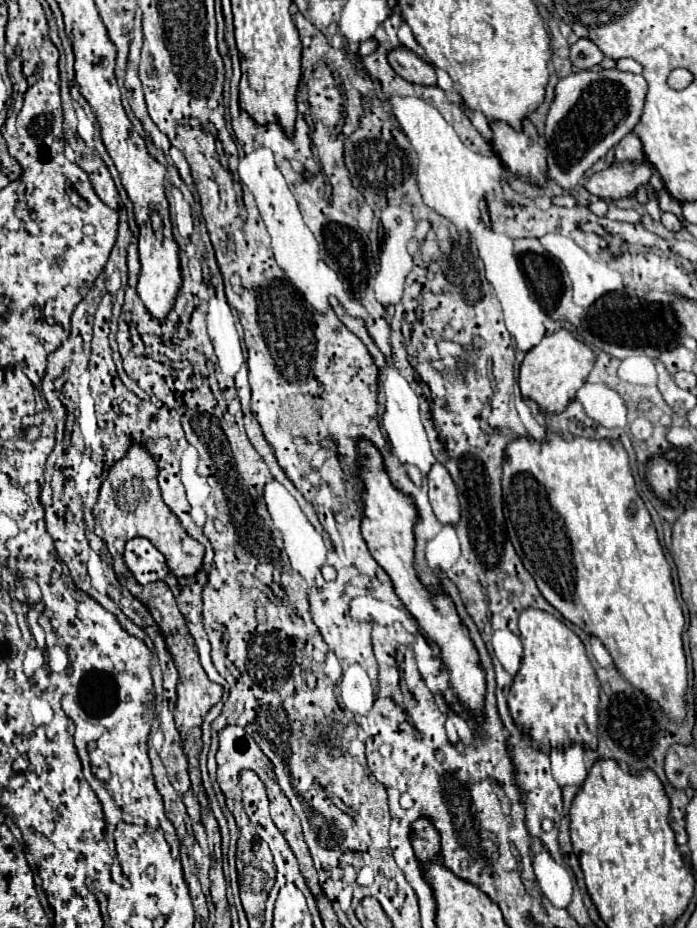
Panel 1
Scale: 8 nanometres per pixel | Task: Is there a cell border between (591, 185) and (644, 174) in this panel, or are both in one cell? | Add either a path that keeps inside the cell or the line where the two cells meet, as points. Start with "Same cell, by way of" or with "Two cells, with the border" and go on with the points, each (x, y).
Same cell, by way of (592, 184)

